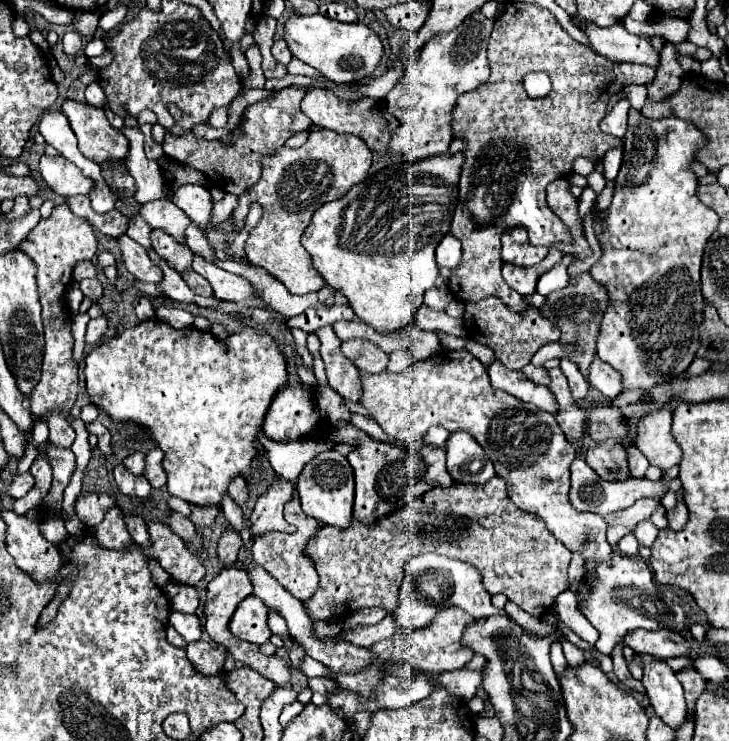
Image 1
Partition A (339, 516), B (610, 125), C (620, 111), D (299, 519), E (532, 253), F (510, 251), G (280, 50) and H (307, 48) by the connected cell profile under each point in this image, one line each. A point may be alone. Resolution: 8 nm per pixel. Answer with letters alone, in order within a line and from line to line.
A
B C
D
E F
G
H

